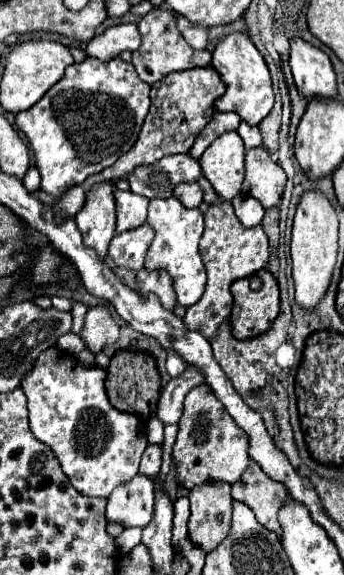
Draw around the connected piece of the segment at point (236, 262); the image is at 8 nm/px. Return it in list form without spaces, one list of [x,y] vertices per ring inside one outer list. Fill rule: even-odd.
[[[223,201],[219,205],[211,205],[205,213],[205,233],[199,243],[201,257],[207,269],[207,287],[203,297],[191,305],[183,317],[183,323],[187,329],[203,329],[201,333],[209,339],[213,333],[217,333],[217,327],[229,319],[231,305],[233,305],[233,295],[229,291],[231,283],[235,279],[253,275],[255,271],[263,269],[269,259],[269,243],[267,235],[263,233],[263,227],[243,227],[241,221],[237,221],[237,215],[233,213],[231,203]]]

